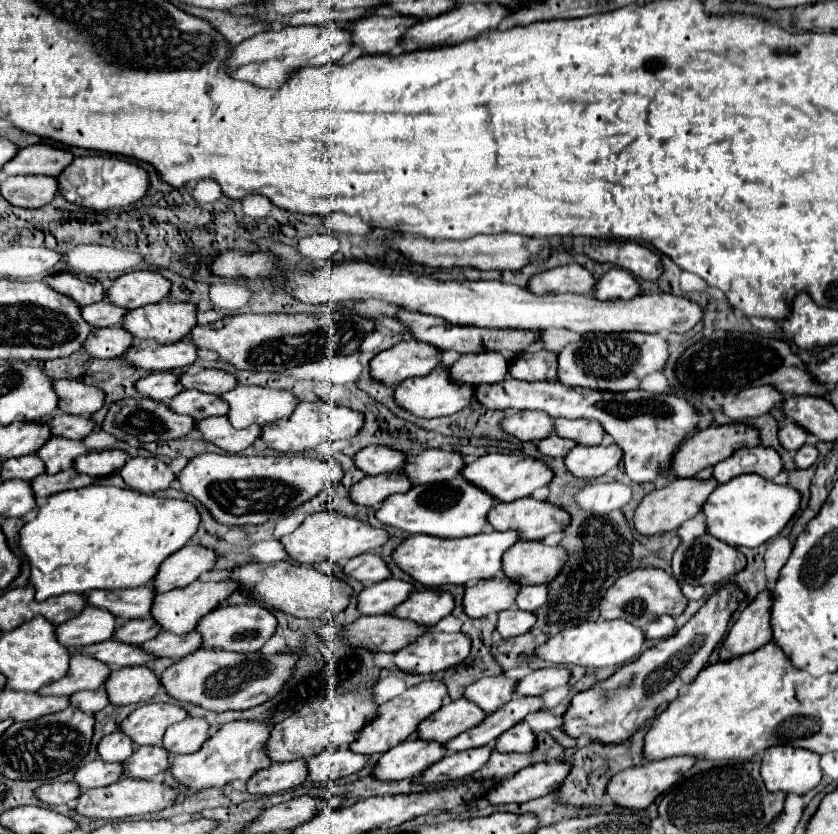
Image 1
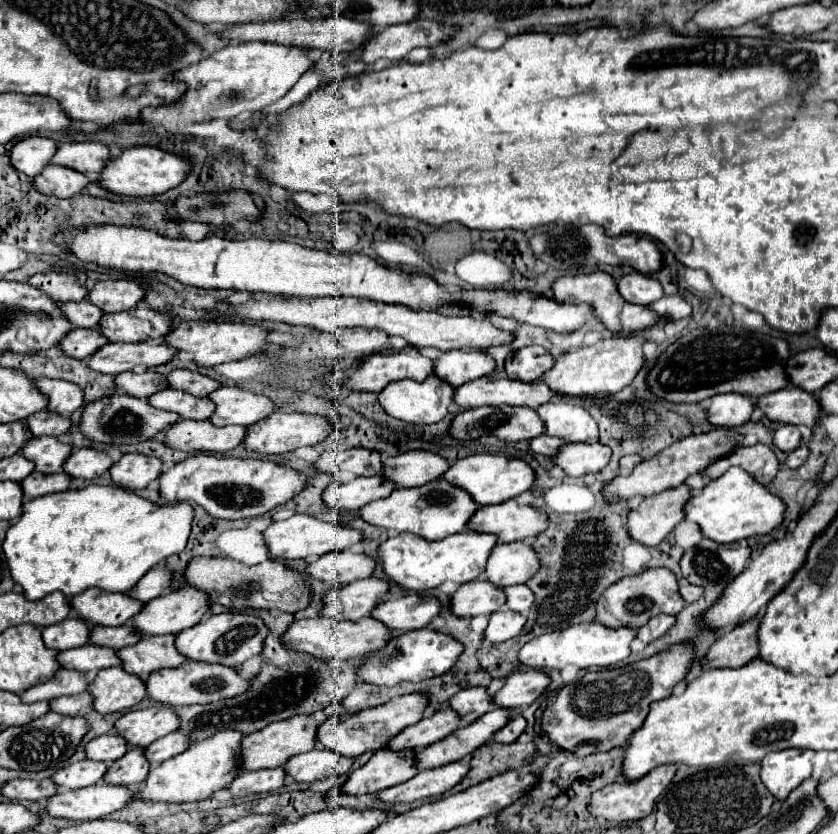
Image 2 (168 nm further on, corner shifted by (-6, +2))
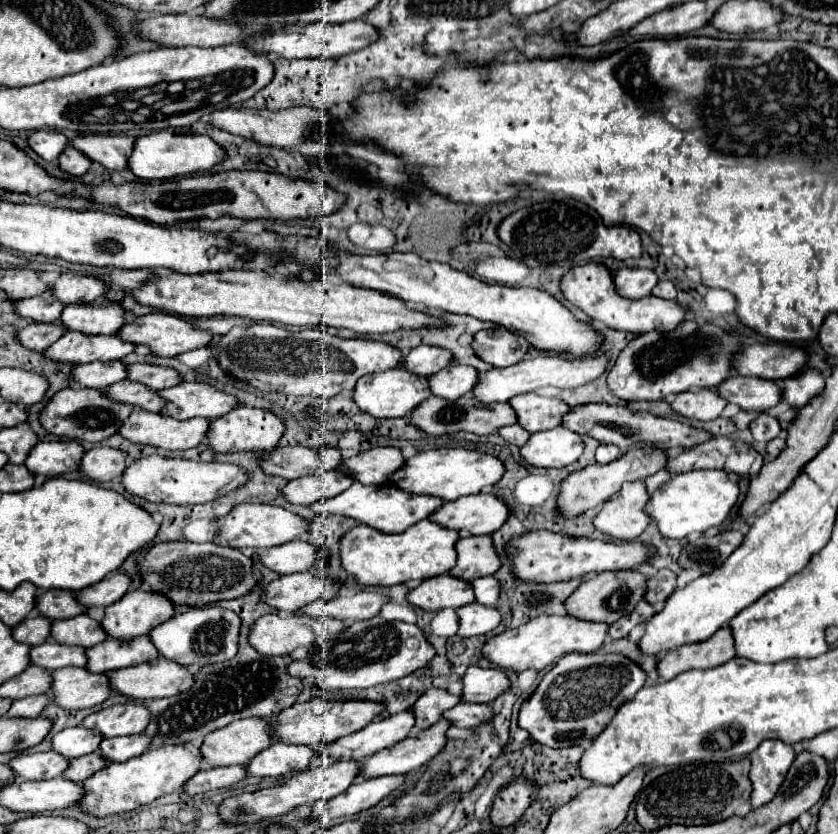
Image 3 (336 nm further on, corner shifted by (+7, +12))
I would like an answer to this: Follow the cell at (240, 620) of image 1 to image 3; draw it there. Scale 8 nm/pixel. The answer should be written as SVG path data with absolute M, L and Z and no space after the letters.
M204 606L204 608L188 608L182 614L174 614L164 624L156 626L148 638L156 646L158 654L166 660L172 660L182 666L206 666L230 660L238 652L238 634L240 634L240 618L226 608L220 606Z

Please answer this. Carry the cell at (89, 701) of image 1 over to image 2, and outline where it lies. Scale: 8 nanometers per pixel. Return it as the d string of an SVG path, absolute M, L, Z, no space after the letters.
M81 692L75 696L59 696L51 700L51 710L65 716L77 716L83 708L91 708L91 692Z

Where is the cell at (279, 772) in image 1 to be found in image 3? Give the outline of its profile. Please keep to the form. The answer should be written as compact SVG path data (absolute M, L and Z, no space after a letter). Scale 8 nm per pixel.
M224 766L224 768L206 768L198 770L190 780L184 784L186 794L200 794L210 792L216 788L228 788L246 776L242 766Z

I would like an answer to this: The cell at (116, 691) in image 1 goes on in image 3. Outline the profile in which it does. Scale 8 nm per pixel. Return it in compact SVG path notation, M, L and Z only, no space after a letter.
M60 668L52 672L52 702L64 710L92 708L108 696L110 684L104 674L92 674L86 668Z

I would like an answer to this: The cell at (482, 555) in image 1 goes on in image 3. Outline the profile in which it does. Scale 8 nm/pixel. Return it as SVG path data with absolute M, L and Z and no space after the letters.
M420 520L402 534L384 534L366 524L360 524L340 538L340 564L362 586L405 583L411 590L432 576L450 572L450 568L456 564L456 540L458 532L430 520Z

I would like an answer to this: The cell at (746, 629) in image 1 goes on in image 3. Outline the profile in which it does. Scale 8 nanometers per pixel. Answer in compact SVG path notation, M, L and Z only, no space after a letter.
M724 626L704 642L686 644L682 648L666 652L666 656L658 660L656 668L662 680L672 680L680 672L716 668L734 656L734 640L730 636L730 628Z

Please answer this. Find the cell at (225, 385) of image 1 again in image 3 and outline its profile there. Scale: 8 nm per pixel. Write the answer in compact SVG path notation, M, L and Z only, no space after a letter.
M130 364L126 372L128 380L140 382L146 388L152 390L162 390L162 388L172 388L180 384L180 376L172 368L162 368L162 366L152 366L152 364Z

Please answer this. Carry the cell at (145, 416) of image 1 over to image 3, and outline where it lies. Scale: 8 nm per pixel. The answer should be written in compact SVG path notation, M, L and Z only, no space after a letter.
M68 386L62 392L56 392L44 410L40 412L40 424L46 432L56 434L66 440L86 440L86 442L102 442L108 436L116 434L120 424L128 418L132 406L130 404L118 404L108 400L100 390L94 388L80 388L80 386Z

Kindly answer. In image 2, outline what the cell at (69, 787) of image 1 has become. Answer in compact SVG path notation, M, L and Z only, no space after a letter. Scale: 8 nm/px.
M11 780L3 786L3 794L9 800L47 800L51 796L55 796L59 792L59 788L51 782L51 780Z

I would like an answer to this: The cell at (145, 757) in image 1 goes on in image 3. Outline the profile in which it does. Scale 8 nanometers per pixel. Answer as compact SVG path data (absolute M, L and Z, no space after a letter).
M92 752L92 754L70 760L70 764L68 764L68 768L66 768L66 772L62 776L66 780L72 780L72 782L84 782L88 776L92 776L94 772L98 772L106 764L108 762L98 752Z

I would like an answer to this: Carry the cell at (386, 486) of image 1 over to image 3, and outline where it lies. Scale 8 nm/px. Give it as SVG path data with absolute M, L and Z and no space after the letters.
M326 470L316 476L306 476L306 478L296 478L290 480L282 488L282 496L292 502L292 504L314 504L324 498L334 498L346 488L350 488L354 480L338 470Z

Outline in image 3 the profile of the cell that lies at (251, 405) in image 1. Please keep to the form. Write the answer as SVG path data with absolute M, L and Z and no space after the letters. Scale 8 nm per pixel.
M182 382L174 388L164 388L158 394L166 400L160 414L176 420L190 420L196 416L220 418L238 406L234 396L200 382Z

